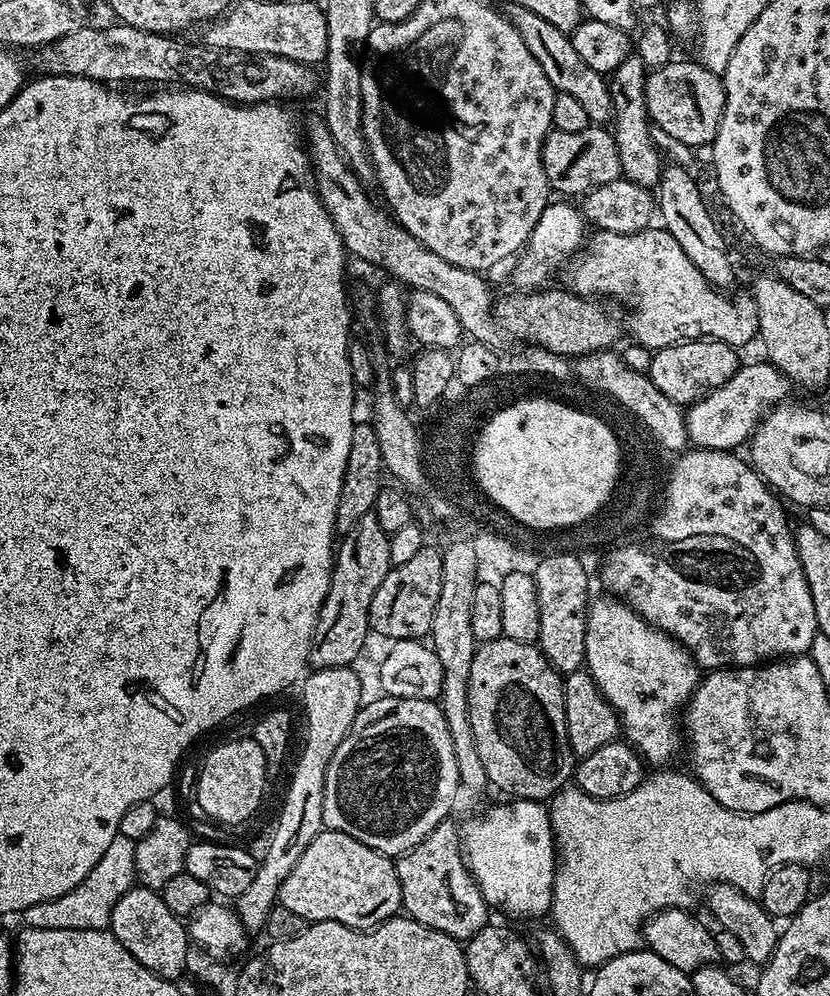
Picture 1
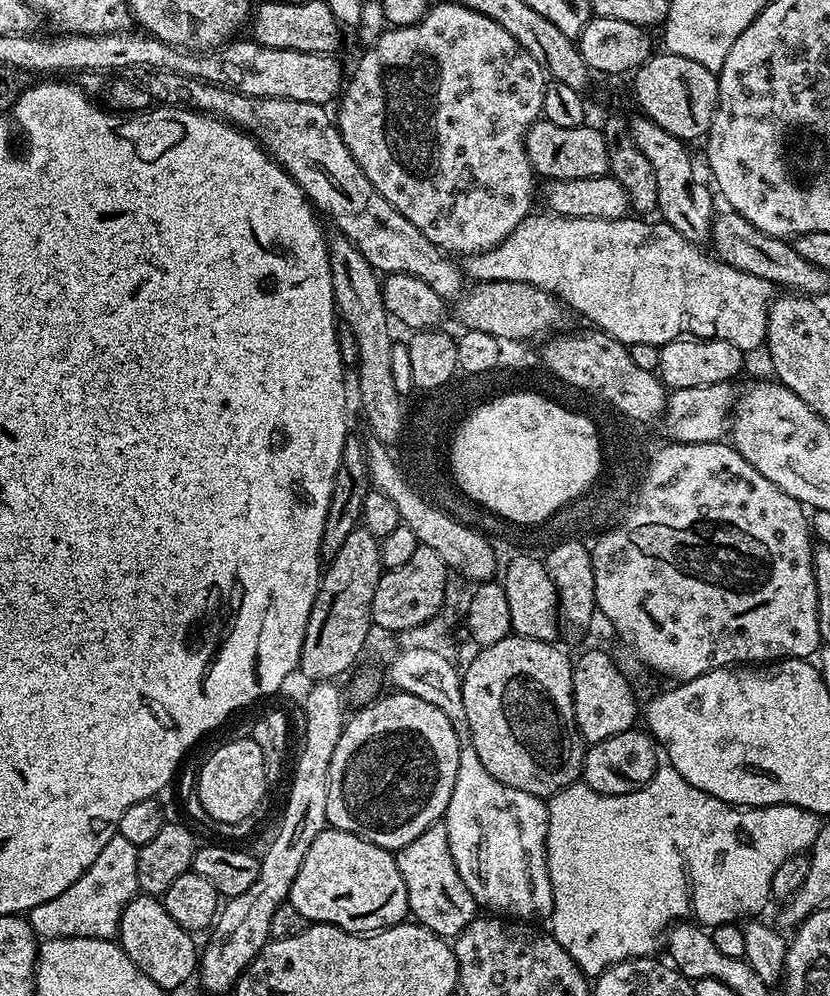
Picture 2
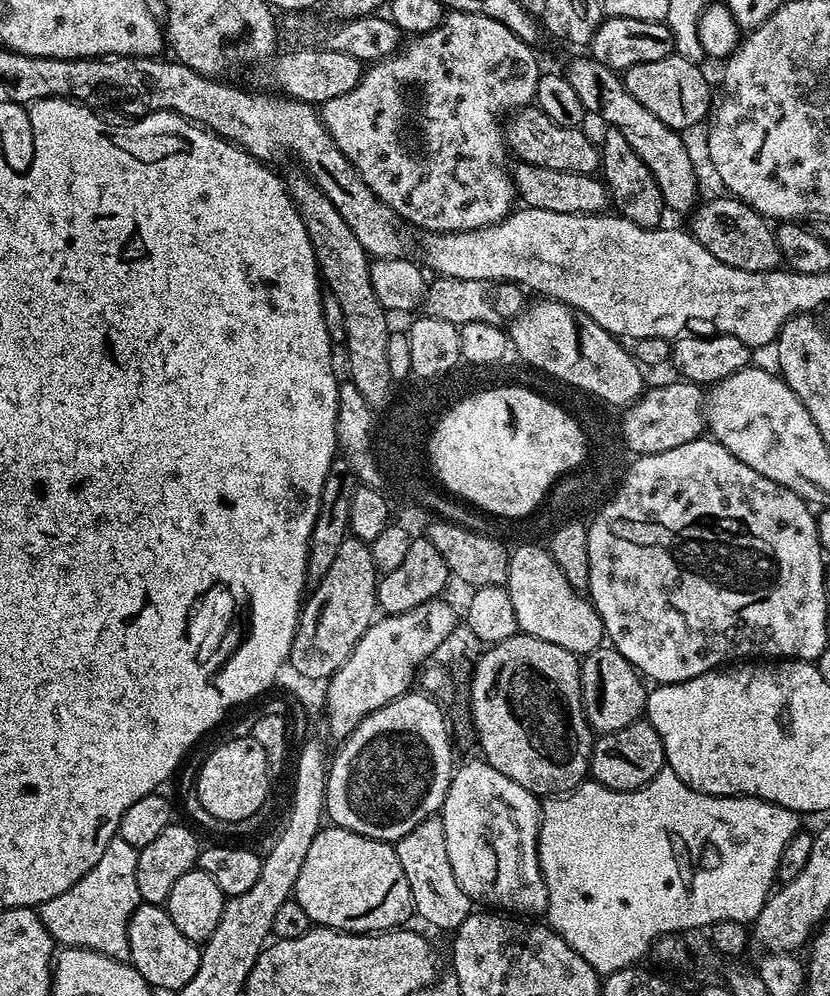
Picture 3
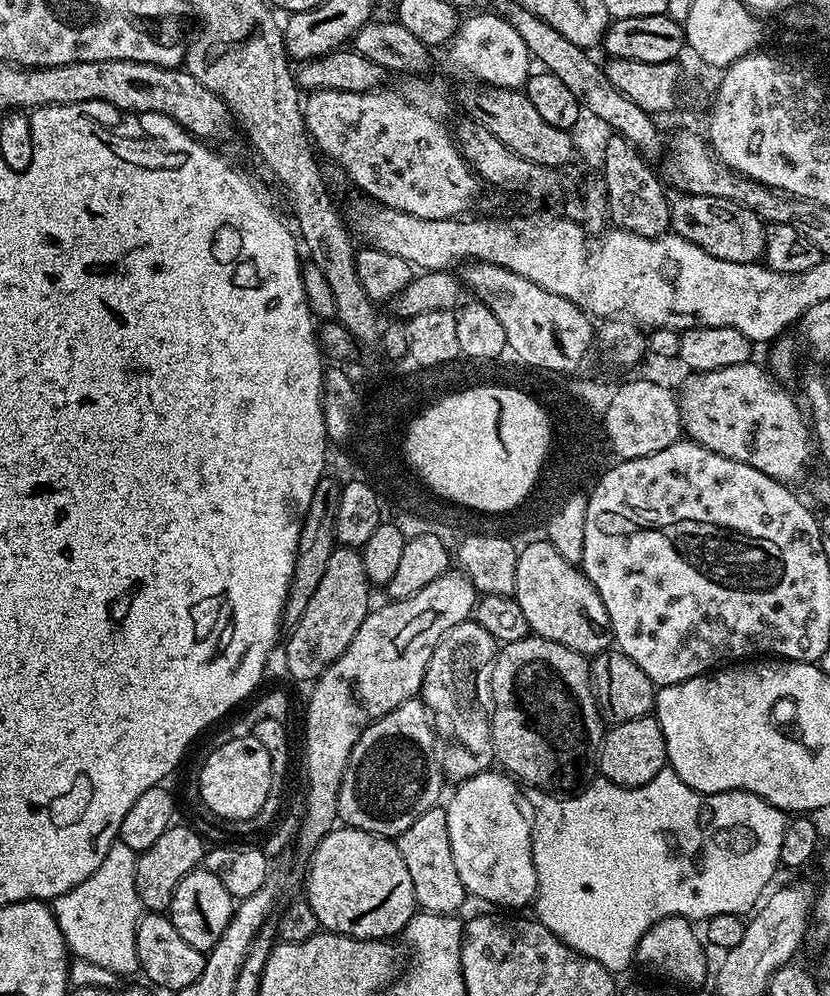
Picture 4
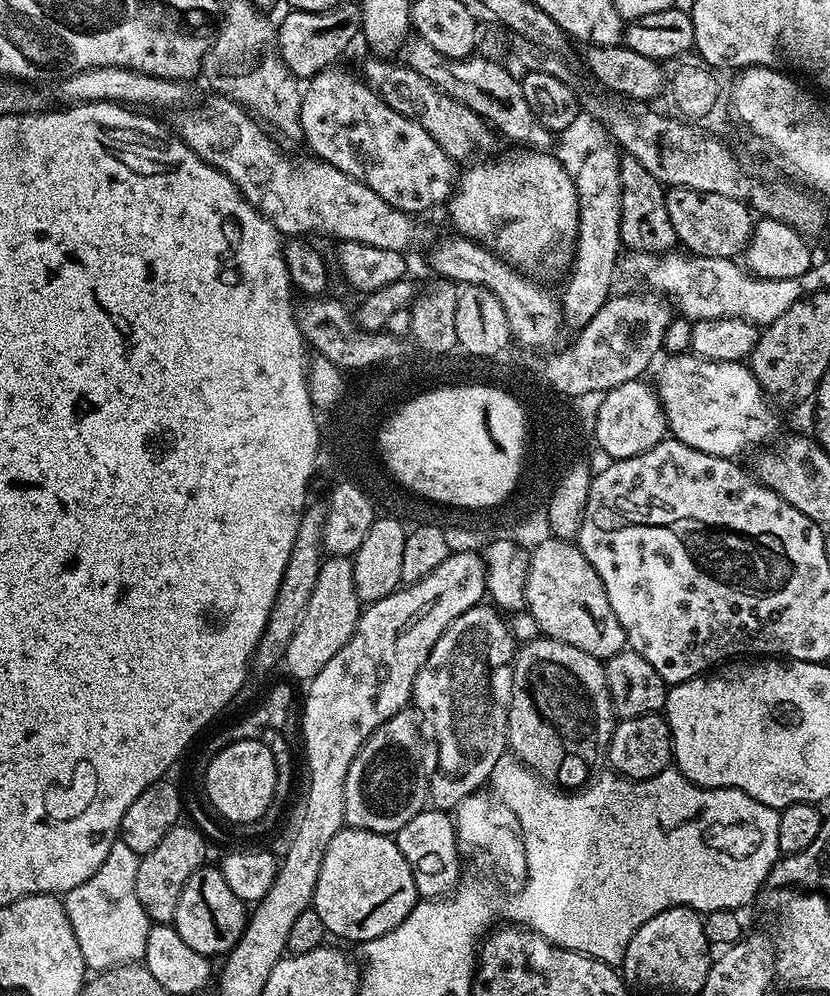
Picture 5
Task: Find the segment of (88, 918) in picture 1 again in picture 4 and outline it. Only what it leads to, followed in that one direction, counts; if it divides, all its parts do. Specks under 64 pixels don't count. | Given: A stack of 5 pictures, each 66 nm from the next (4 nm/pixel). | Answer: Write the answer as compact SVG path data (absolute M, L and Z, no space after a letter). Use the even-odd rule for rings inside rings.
M118 838L110 850L106 850L102 866L98 866L98 870L94 870L86 882L78 882L74 890L62 894L50 904L68 943L69 953L75 959L94 962L94 966L110 970L116 978L140 972L136 935L142 909L136 885L137 855Z

